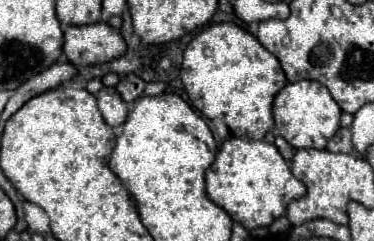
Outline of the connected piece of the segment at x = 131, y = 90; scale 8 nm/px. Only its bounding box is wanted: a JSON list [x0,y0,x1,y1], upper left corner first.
[117,74,145,104]

